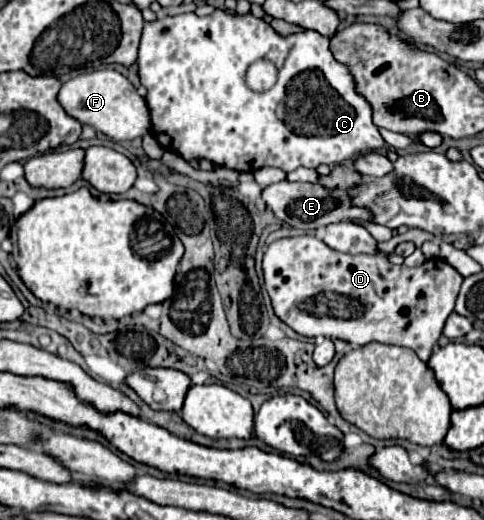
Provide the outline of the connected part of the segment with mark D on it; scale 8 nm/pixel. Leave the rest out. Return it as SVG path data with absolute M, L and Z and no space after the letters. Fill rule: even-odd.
M300 235L300 237L282 237L282 239L276 239L272 241L266 251L264 251L264 259L262 259L262 271L264 271L264 287L272 299L272 307L274 307L274 313L280 321L284 321L288 327L292 327L298 335L304 335L304 337L334 337L334 339L342 339L342 341L348 341L348 343L356 343L356 345L366 345L366 343L386 343L386 345L400 345L400 347L408 347L412 349L422 361L428 361L430 359L430 353L434 349L434 345L438 343L440 335L442 335L442 329L444 329L444 323L448 319L448 315L454 311L454 301L458 297L458 291L460 291L460 285L464 281L464 277L452 267L448 265L444 259L428 259L424 265L416 267L416 269L410 269L406 265L392 265L388 259L386 259L386 253L380 253L380 255L348 255L348 253L338 253L334 249L330 249L324 241L320 241L318 237L314 235Z

